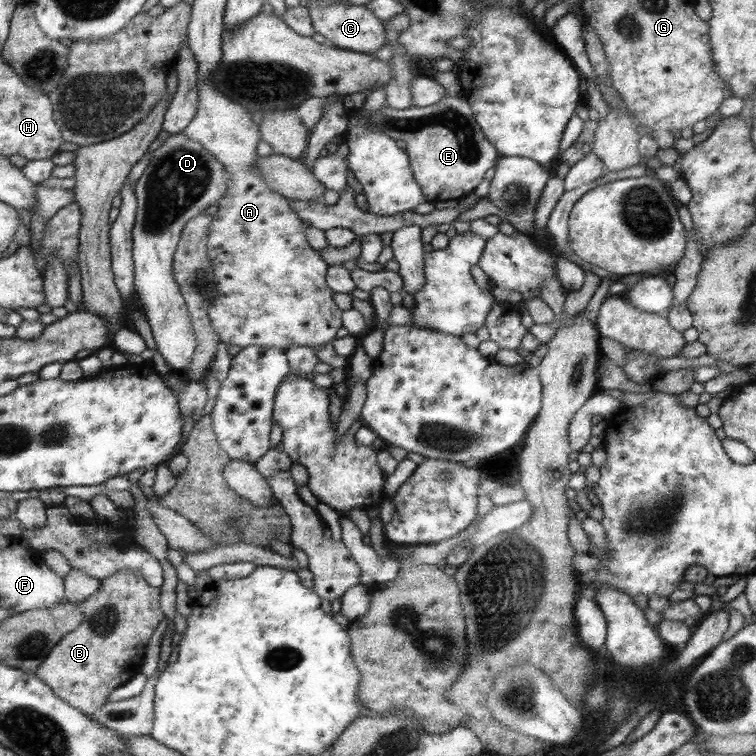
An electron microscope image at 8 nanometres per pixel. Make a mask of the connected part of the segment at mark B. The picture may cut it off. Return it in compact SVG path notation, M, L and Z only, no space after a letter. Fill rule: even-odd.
M120 570L102 579L102 586L79 604L82 622L67 633L34 673L58 695L63 702L82 711L87 717L93 715L106 703L106 698L115 688L125 684L132 676L140 673L144 659L144 646L149 642L157 625L164 620L159 608L159 587L152 587L132 570Z

